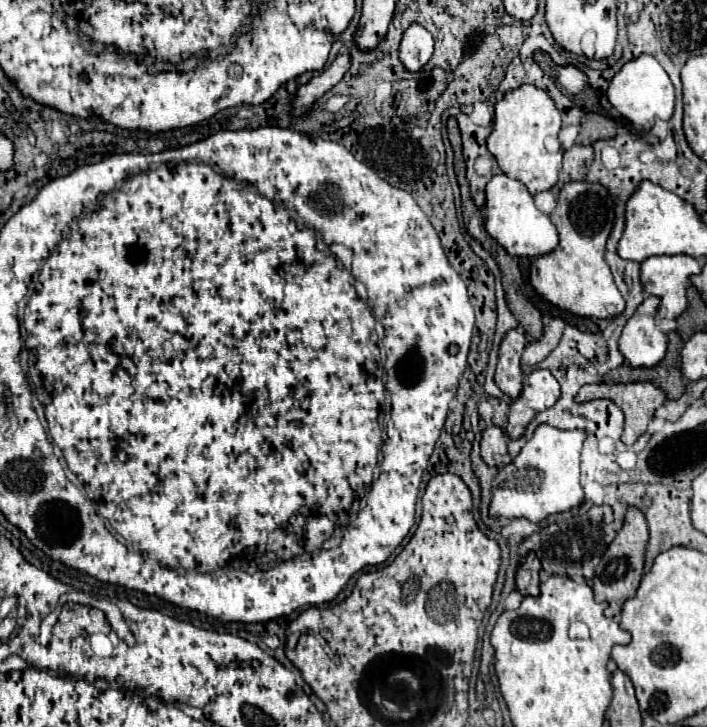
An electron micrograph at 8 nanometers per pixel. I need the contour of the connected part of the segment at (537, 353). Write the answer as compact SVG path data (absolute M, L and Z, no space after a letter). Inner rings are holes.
M551 319L545 325L545 333L537 341L533 341L533 343L529 343L525 347L521 361L525 365L531 365L531 367L535 367L537 363L541 363L559 345L563 329L565 329L565 321L563 319Z

